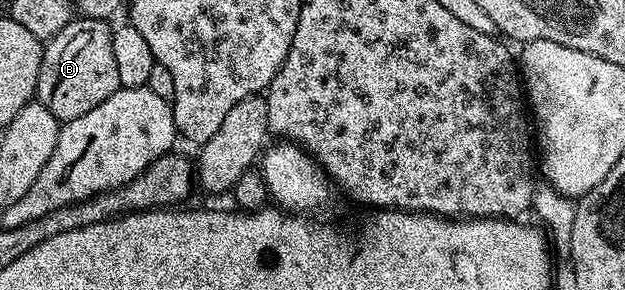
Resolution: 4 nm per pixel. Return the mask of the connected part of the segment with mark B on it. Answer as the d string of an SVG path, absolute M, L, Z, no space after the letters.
M76 17L57 37L50 39L44 45L41 72L37 80L35 93L38 102L60 122L77 120L77 116L85 116L85 112L93 112L97 104L109 100L113 92L121 89L117 76L117 59L113 56L113 40L111 39L112 27L106 21L97 18Z

